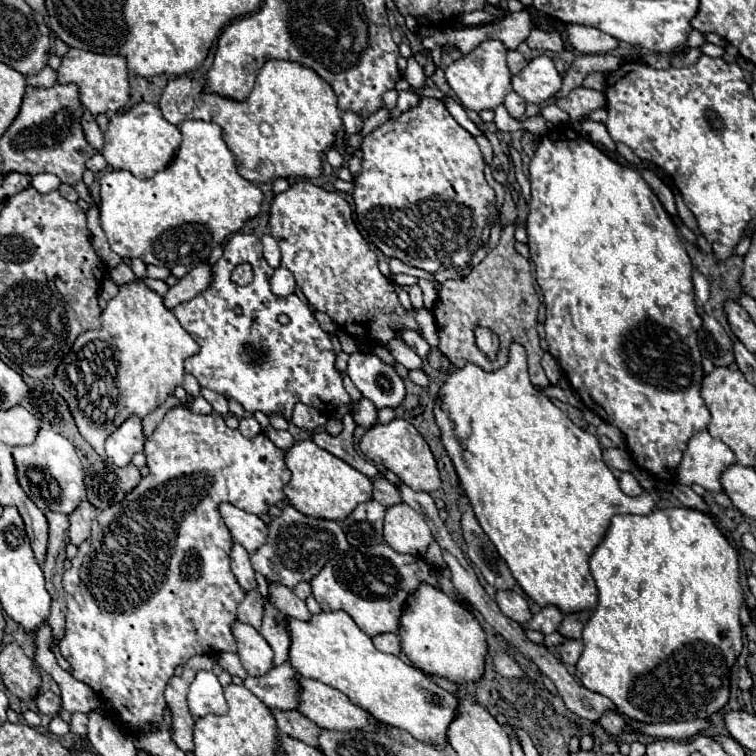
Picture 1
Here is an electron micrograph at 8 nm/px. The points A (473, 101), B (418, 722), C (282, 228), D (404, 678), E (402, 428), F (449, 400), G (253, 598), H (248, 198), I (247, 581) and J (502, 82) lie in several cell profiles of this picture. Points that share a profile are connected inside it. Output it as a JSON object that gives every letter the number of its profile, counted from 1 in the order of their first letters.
{"A":1,"B":2,"C":3,"D":2,"E":4,"F":5,"G":6,"H":7,"I":8,"J":1}

